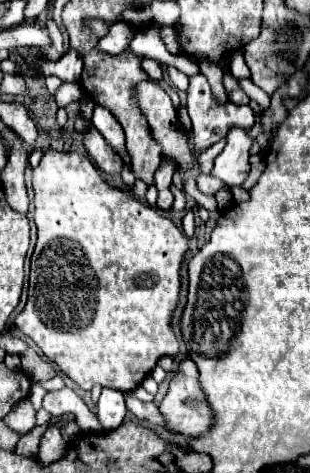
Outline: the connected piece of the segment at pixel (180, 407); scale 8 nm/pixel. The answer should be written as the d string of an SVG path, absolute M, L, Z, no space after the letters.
M184 358L178 366L178 372L174 374L174 378L170 380L170 390L164 396L162 404L160 404L160 414L166 420L166 428L174 434L182 434L182 436L200 436L206 434L210 424L212 424L212 412L210 406L206 402L204 392L200 390L200 382L198 382L198 368L190 358Z

